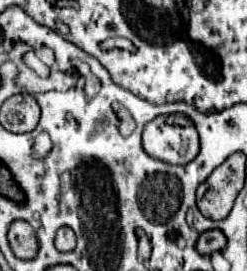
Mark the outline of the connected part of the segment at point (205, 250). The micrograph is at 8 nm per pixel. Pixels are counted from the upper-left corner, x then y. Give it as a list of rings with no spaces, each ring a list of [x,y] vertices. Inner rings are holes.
[[[211,229],[211,231],[201,233],[201,237],[197,241],[197,251],[203,253],[203,255],[211,255],[215,251],[225,249],[225,245],[227,245],[227,237],[223,235],[223,231]]]

